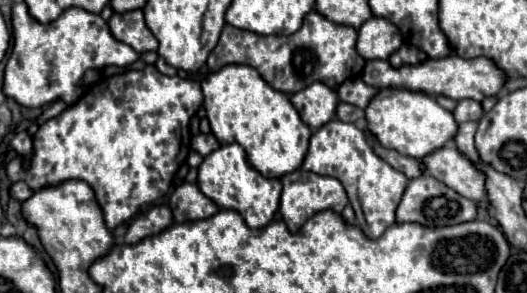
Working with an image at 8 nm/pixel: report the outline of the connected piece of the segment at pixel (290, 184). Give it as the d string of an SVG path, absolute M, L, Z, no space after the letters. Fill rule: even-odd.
M296 169L282 177L282 185L284 185L284 189L282 189L282 197L280 197L280 213L292 233L298 233L298 229L312 215L326 211L326 209L330 209L334 213L342 213L342 209L348 205L346 191L344 191L342 183L334 177L322 177L322 175L304 171L304 169Z

